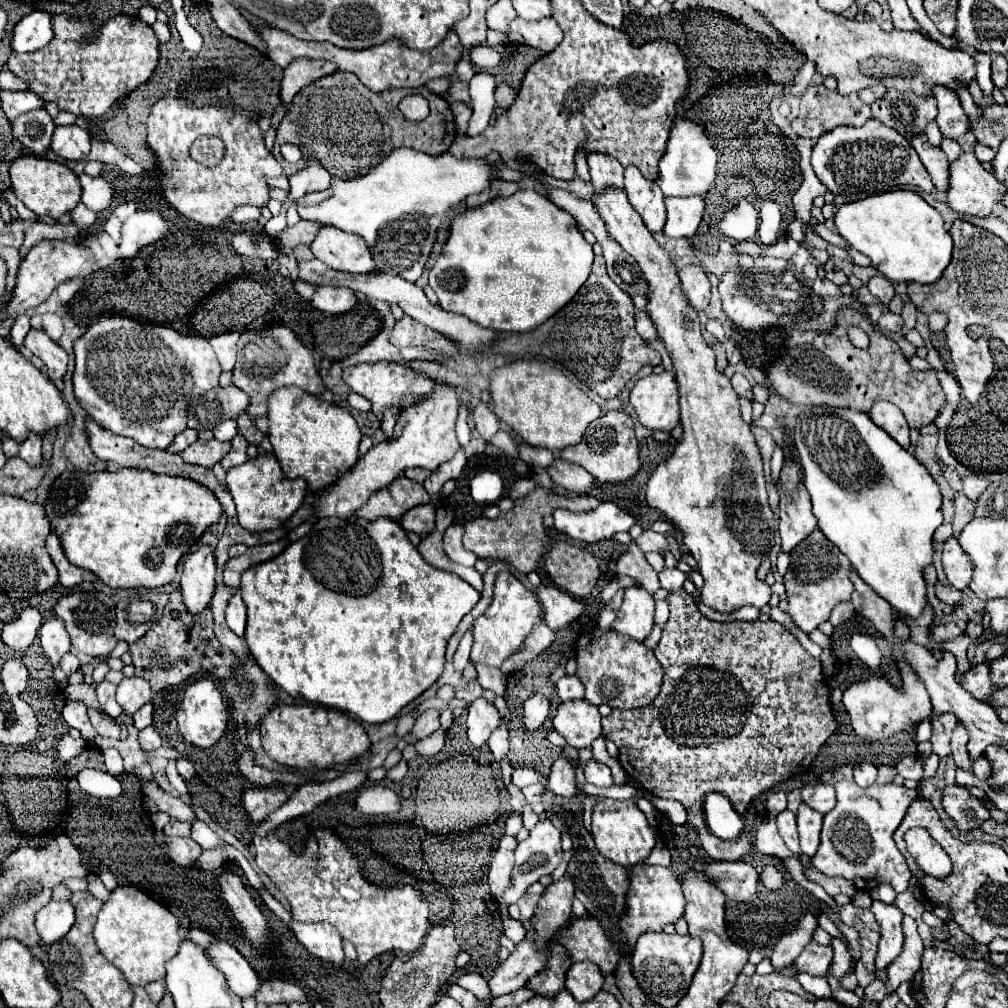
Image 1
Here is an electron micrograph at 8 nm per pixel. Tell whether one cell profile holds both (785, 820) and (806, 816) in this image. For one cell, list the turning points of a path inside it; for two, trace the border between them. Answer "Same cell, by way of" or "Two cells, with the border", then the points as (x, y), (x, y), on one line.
Two cells, with the border (796, 814), (796, 823), (798, 828), (800, 849), (801, 852), (803, 852), (803, 854), (806, 854), (810, 859)

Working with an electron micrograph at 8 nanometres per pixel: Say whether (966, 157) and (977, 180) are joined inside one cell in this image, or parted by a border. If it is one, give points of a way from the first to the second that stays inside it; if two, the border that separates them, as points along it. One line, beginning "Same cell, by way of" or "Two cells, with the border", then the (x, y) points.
Same cell, by way of (974, 168)

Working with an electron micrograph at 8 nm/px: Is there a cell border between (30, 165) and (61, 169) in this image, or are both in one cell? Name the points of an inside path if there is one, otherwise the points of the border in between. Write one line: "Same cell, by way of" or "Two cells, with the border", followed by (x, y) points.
Same cell, by way of (30, 173)

